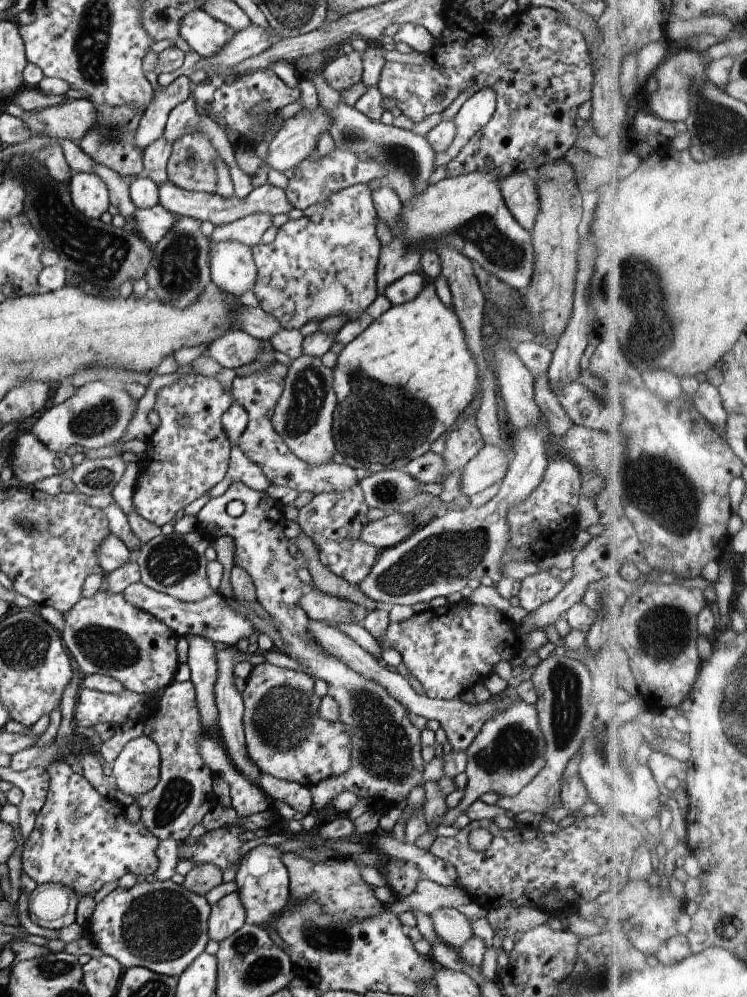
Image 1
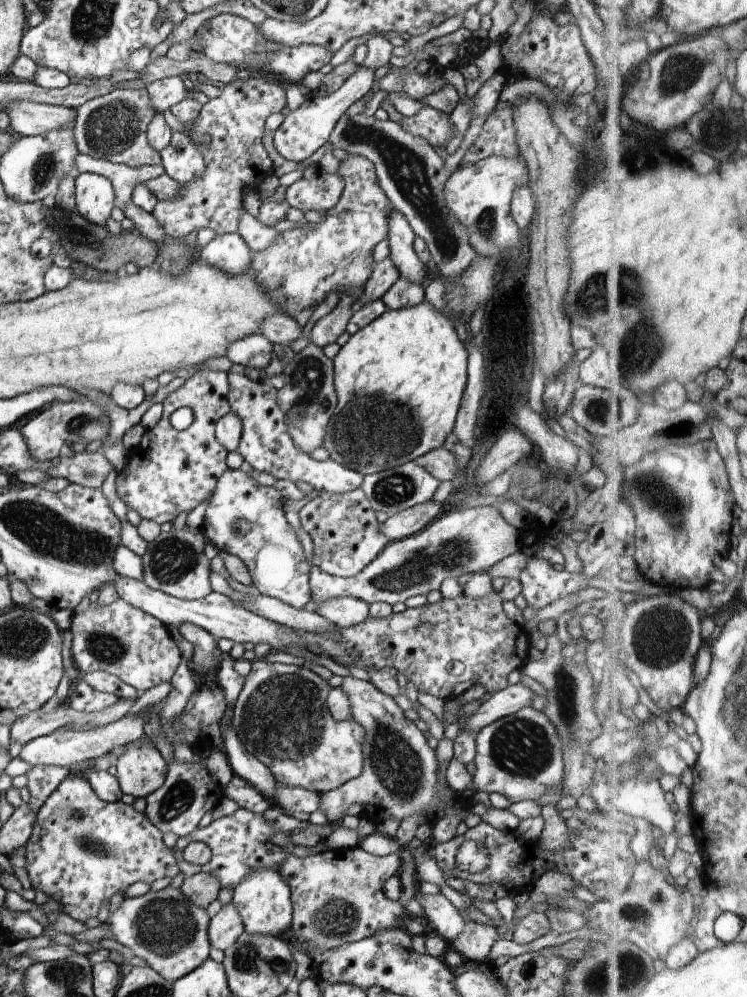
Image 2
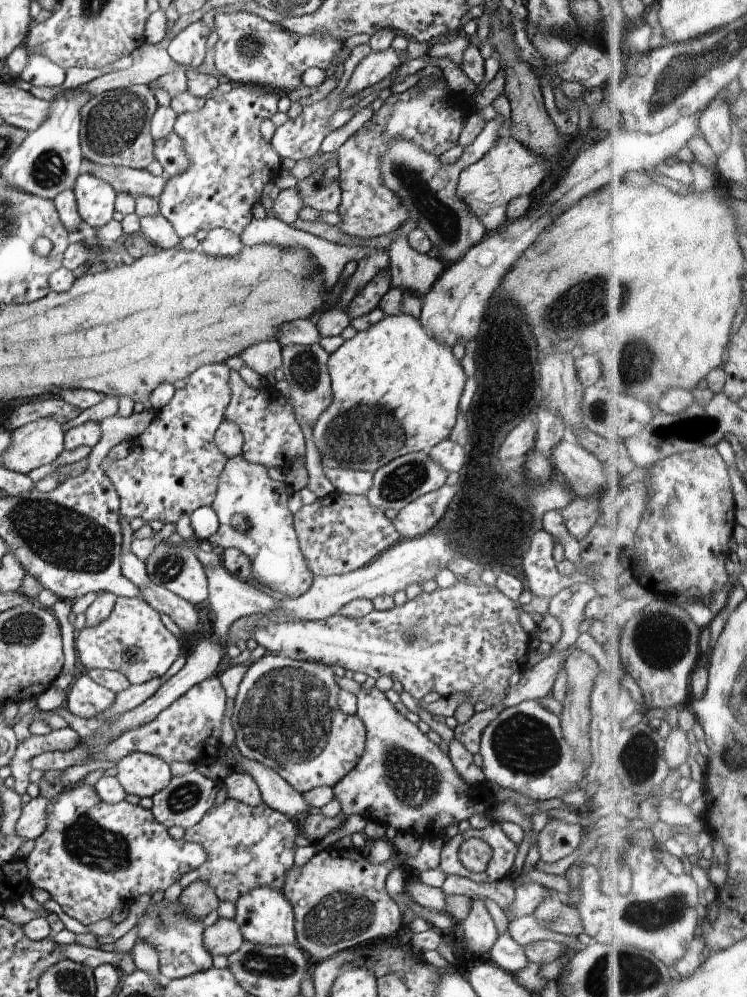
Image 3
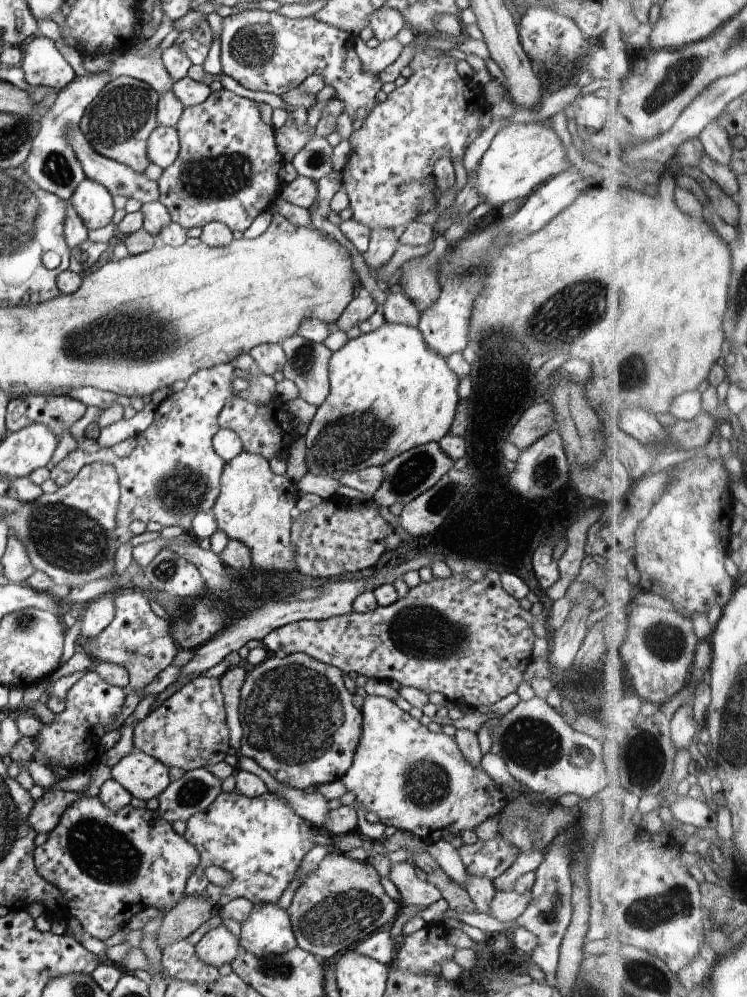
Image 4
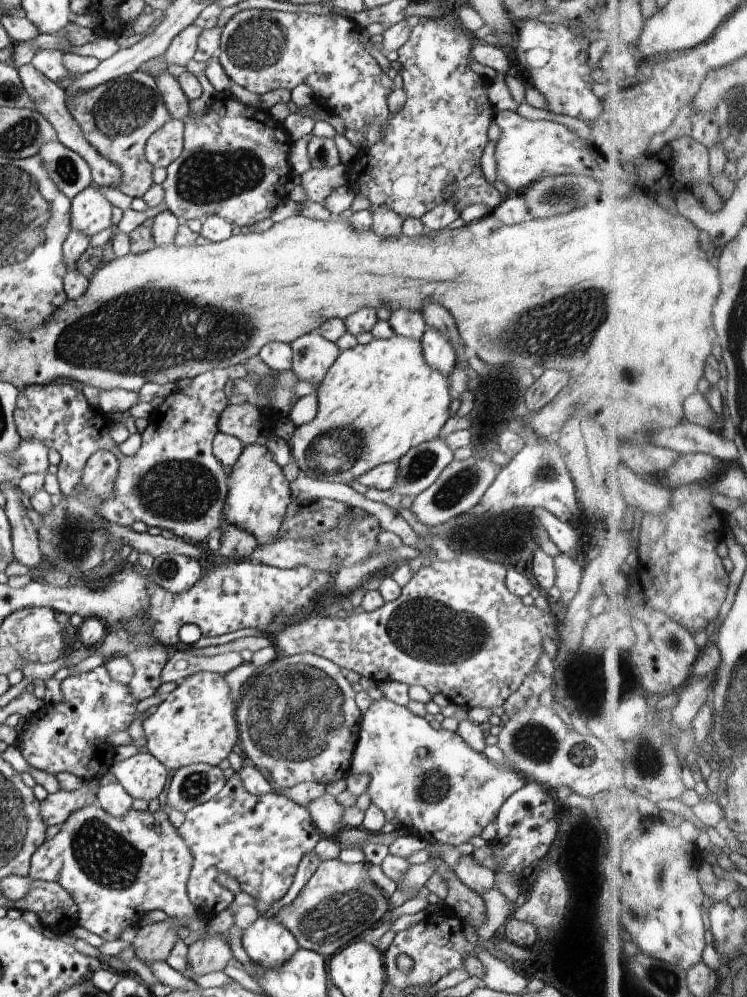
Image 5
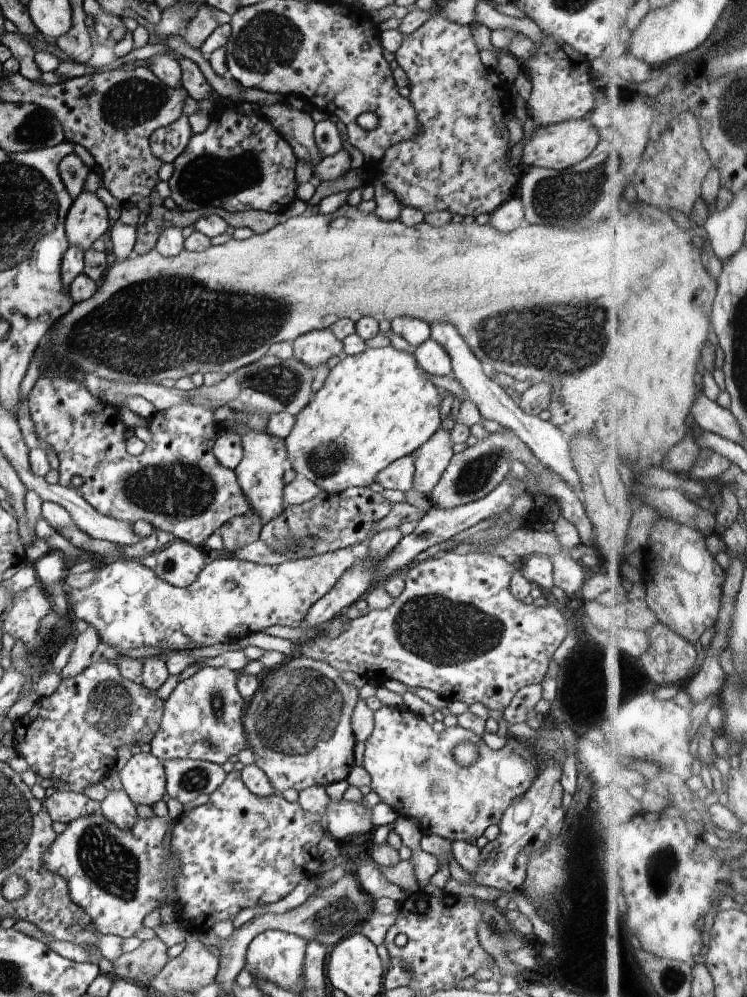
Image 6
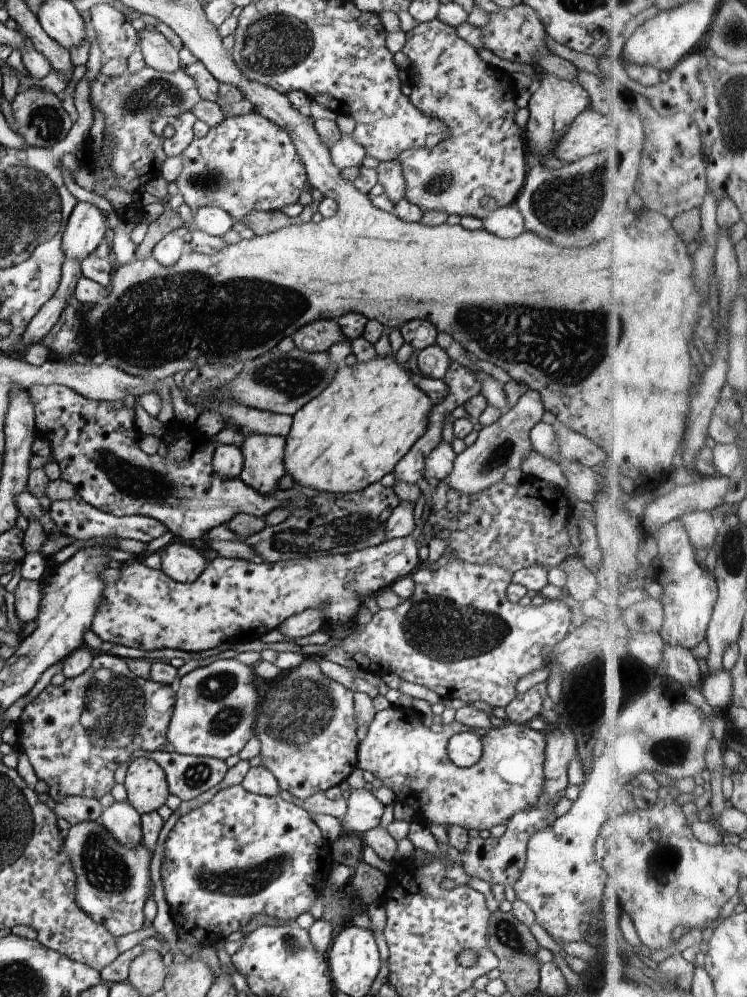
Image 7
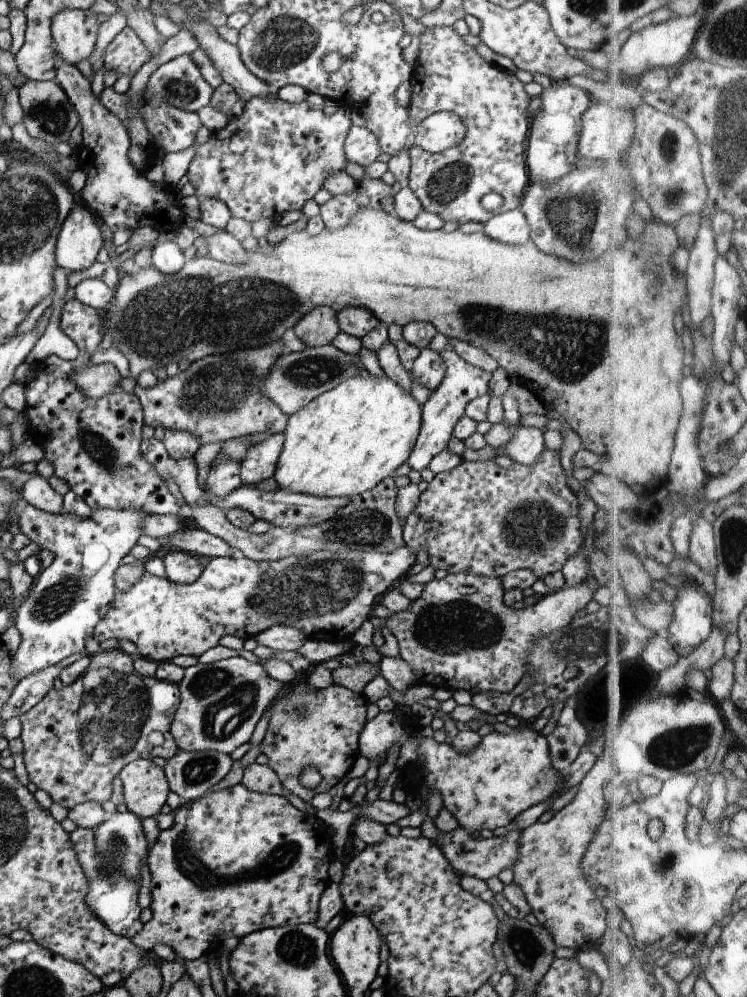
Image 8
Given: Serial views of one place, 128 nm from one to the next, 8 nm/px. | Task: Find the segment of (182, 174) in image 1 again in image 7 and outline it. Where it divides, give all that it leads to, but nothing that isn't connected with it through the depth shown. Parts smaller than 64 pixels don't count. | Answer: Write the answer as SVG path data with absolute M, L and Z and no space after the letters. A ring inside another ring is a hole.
M189 111L178 117L156 118L152 122L153 134L162 138L162 148L166 157L172 158L181 155L193 142L196 138L193 132L196 121L196 116Z

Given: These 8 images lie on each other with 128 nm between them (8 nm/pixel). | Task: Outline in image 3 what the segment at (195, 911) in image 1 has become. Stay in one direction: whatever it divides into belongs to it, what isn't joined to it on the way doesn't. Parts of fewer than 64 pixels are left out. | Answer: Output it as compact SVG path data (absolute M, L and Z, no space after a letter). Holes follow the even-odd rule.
M165 900L161 902L149 901L150 908L139 916L136 926L138 926L138 939L148 940L156 952L158 952L158 962L160 974L169 981L180 979L192 974L208 970L212 965L212 957L204 946L204 926L203 920L190 918L184 914L180 908L180 902L175 901L167 904Z

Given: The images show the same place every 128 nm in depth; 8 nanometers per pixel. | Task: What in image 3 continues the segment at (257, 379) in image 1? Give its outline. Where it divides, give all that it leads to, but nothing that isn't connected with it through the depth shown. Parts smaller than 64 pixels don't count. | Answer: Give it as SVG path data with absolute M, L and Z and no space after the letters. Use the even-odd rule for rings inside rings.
M236 371L229 376L231 398L224 419L232 420L242 430L242 458L250 464L260 464L267 470L278 468L287 474L295 459L305 456L304 434L296 422L290 401L275 388L248 386ZM328 468L328 470L324 469L324 476L339 493L368 495L368 490L372 488L374 473L362 470Z

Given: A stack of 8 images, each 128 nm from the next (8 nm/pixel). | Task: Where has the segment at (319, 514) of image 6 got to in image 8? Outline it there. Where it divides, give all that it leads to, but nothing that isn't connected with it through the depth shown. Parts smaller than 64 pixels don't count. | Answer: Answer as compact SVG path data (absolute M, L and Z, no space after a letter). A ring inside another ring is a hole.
M154 437L142 440L142 455L160 472L164 480L172 478L180 487L180 492L184 495L187 504L190 505L192 517L200 529L222 538L233 548L242 551L245 558L254 560L254 562L278 561L295 555L308 557L309 554L322 550L330 551L332 554L370 549L392 552L400 546L405 546L403 524L395 510L399 489L392 477L384 478L372 490L350 497L350 502L346 506L340 508L330 520L321 524L296 529L292 526L272 526L266 534L254 534L236 528L226 518L225 511L208 504L208 500L204 498L202 489L197 482L197 464L193 458L179 459L178 461L170 459L162 440L156 440Z

